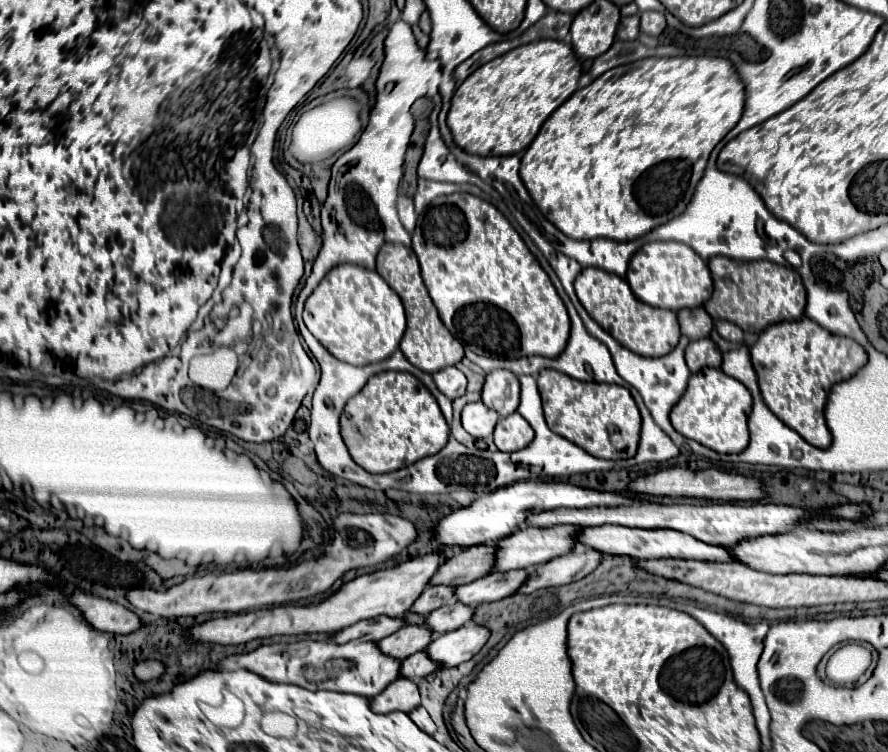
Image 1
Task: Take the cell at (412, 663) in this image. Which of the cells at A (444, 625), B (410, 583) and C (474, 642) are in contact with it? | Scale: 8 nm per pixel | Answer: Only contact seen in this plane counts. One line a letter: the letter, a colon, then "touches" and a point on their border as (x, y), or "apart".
A: apart
B: apart
C: touches (434, 659)

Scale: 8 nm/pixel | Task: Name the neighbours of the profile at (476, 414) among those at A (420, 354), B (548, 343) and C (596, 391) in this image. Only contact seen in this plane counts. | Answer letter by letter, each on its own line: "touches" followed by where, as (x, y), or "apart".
A: apart
B: apart
C: apart

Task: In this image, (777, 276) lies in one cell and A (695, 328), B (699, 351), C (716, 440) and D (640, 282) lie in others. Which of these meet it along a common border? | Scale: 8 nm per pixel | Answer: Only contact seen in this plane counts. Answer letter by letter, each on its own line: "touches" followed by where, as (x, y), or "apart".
A: touches (708, 313)
B: apart
C: apart
D: touches (712, 281)

